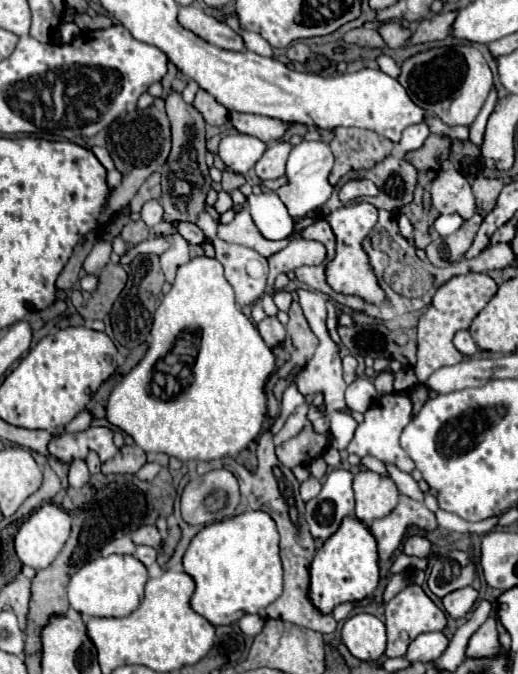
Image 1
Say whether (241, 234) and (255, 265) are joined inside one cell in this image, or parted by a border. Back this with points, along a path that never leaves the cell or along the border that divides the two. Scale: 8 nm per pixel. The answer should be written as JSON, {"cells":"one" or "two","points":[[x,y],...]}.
{"cells":"two","points":[[216,235],[225,242],[242,244],[247,246],[247,248],[252,248],[255,252],[268,259]]}

